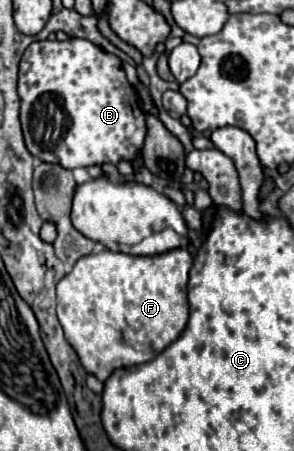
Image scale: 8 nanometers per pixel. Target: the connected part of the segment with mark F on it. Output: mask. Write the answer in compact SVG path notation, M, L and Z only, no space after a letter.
M96 243L94 253L98 255L80 257L72 273L58 283L56 313L64 329L64 337L78 353L86 373L94 375L100 381L106 381L118 365L138 365L152 361L186 329L190 315L186 283L188 271L192 267L192 255L184 249L174 249L154 257L132 257L124 253L114 253L100 243Z

